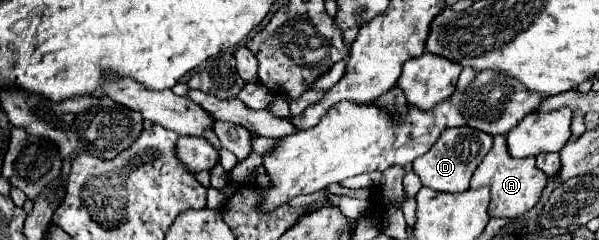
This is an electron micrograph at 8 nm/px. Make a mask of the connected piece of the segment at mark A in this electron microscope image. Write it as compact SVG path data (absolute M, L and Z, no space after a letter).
M503 134L493 138L493 148L487 152L487 156L477 166L471 178L471 188L479 188L479 186L491 188L489 216L495 218L517 218L525 214L529 208L533 208L539 202L545 184L547 184L547 176L535 166L535 158L527 158L527 160L511 158L511 154L507 152L507 138Z

